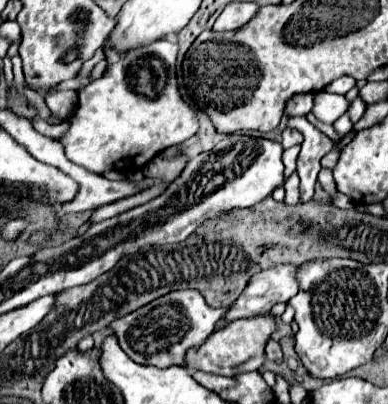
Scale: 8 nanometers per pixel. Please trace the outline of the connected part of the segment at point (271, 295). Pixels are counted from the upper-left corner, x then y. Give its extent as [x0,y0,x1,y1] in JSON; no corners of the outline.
[225,265,299,321]

